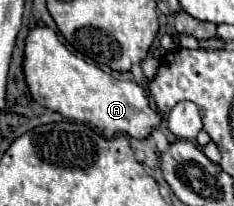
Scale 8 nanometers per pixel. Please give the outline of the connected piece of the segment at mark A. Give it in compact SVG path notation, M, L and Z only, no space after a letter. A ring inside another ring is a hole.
M36 25L36 29L28 31L22 69L30 95L36 103L64 115L66 119L92 123L106 137L124 133L134 139L144 139L160 123L160 113L150 109L148 97L140 85L132 81L118 81L96 65L78 59L58 41L50 27Z

